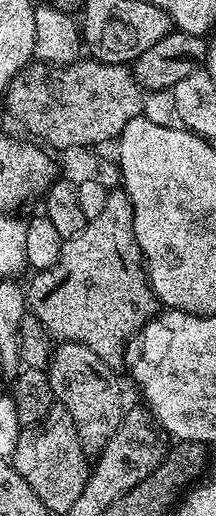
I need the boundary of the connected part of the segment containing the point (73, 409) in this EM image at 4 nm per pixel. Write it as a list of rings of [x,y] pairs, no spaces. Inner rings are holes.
[[[60,342],[52,349],[52,359],[48,362],[46,369],[48,381],[52,387],[52,395],[55,403],[64,408],[74,418],[74,426],[78,430],[78,442],[82,442],[85,453],[98,454],[110,442],[110,438],[120,429],[120,423],[124,421],[126,403],[124,396],[120,393],[120,384],[116,381],[113,369],[94,350],[90,350],[81,344],[69,344]]]

